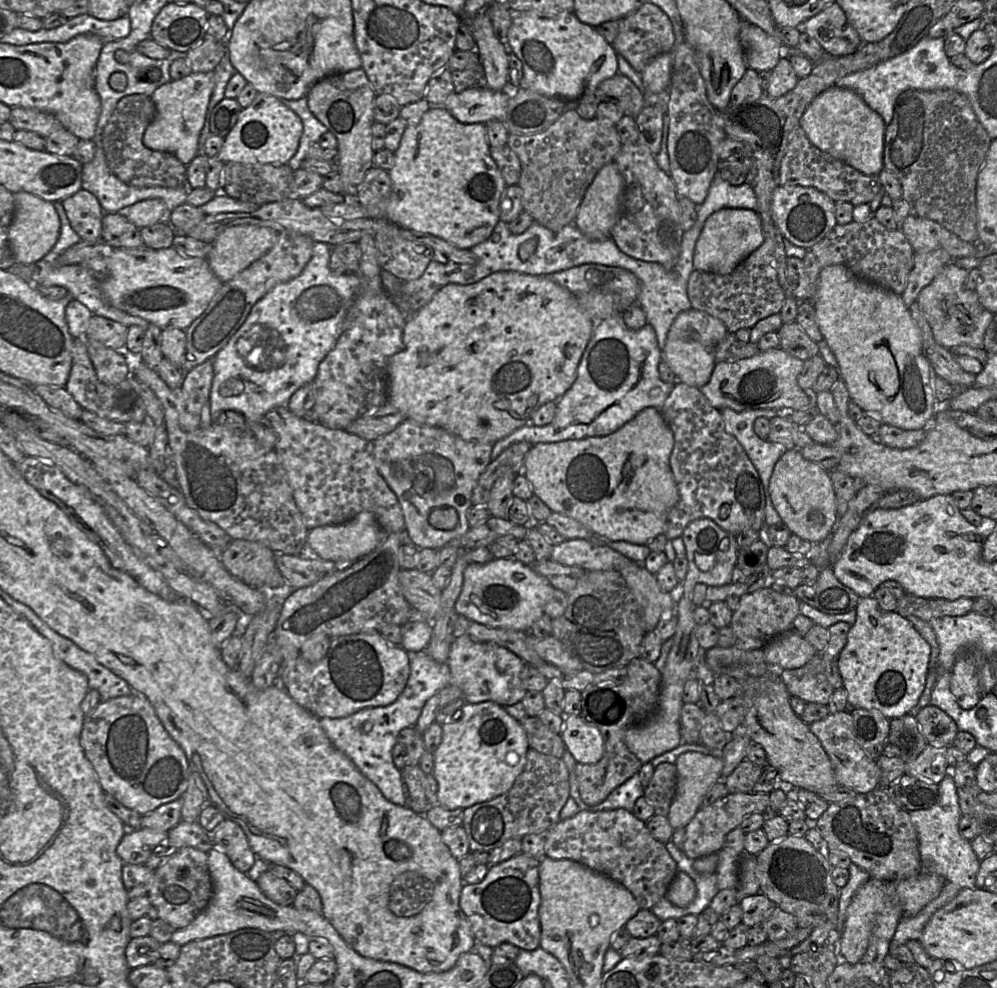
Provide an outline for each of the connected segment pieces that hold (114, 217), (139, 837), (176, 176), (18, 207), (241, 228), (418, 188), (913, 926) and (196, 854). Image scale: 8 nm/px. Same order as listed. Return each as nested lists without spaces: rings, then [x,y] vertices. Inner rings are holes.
[[[121,212],[105,213],[102,219],[102,240],[113,248],[146,247],[140,230]]]
[[[148,828],[129,829],[116,848],[123,864],[145,864],[152,850],[167,838],[167,832]]]
[[[132,94],[118,101],[103,129],[102,144],[111,172],[121,181],[136,187],[178,187],[187,183],[187,165],[174,154],[145,146],[143,136],[156,114],[151,96]]]
[[[28,192],[14,195],[15,211],[9,227],[9,243],[16,262],[33,264],[42,259],[56,244],[60,235],[60,218],[52,202]]]
[[[237,225],[222,231],[211,243],[207,260],[224,284],[266,254],[277,242],[279,232],[257,225]]]
[[[432,105],[417,125],[407,125],[394,153],[395,163],[389,176],[392,191],[386,218],[411,231],[437,236],[460,249],[471,249],[487,240],[499,218],[499,205],[507,184],[490,155],[484,123],[459,122],[444,105]]]
[[[950,772],[938,784],[937,802],[930,808],[911,811],[909,816],[918,834],[921,872],[941,875],[945,879],[945,885],[939,896],[929,902],[918,914],[903,916],[900,919],[890,942],[891,949],[905,945],[909,940],[919,940],[924,927],[937,910],[953,900],[963,888],[976,888],[976,876],[981,863],[972,849],[971,841],[959,833],[958,823],[962,813],[957,787]]]
[[[183,847],[154,871],[147,896],[156,909],[157,918],[176,930],[189,925],[207,907],[213,896],[213,884],[207,859],[206,852],[193,847]]]

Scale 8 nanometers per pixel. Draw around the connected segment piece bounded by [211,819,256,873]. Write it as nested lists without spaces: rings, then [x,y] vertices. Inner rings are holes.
[[[225,819],[211,836],[214,847],[222,850],[236,869],[247,873],[254,865],[256,855],[249,845],[245,832],[236,822]]]

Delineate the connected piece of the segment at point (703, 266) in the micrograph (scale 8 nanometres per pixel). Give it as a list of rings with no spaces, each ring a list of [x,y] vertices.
[[[743,208],[720,209],[706,219],[696,242],[693,268],[694,270],[728,275],[763,241],[764,233],[761,218],[756,210]]]

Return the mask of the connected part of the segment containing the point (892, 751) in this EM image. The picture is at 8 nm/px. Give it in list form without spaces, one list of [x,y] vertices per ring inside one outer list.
[[[908,713],[902,717],[890,719],[890,731],[883,755],[900,757],[908,762],[916,759],[927,744],[915,715]]]

